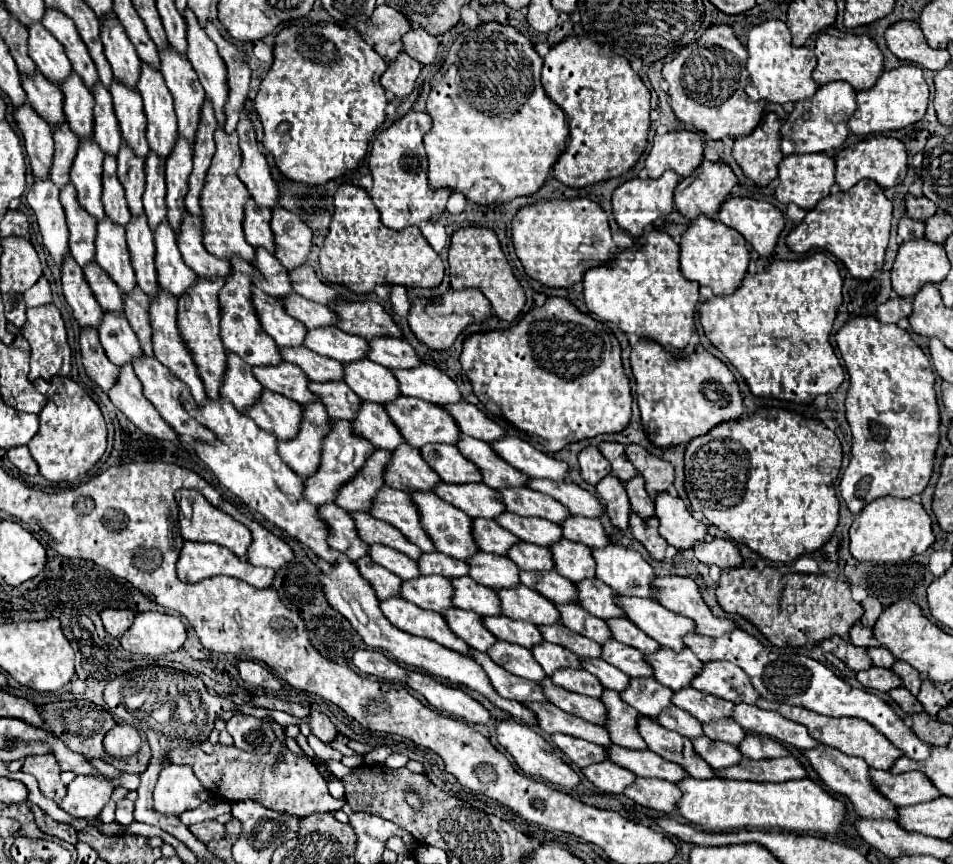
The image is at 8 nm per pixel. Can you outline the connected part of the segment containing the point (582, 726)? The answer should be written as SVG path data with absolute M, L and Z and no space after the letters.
M532 702L532 704L526 704L526 706L538 714L540 728L548 734L562 732L562 734L568 734L568 736L574 736L574 738L588 740L592 744L600 744L600 746L612 744L610 734L602 726L586 722L586 720L582 720L574 714L568 714L568 712L564 712L556 706L550 706L550 704L538 706L538 702Z

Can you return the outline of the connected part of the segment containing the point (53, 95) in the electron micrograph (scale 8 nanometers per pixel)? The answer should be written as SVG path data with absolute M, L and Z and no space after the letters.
M34 74L34 78L22 78L22 88L26 90L28 102L32 108L44 118L52 128L58 128L66 122L62 104L64 104L64 94L58 90L58 86L50 86L42 74Z

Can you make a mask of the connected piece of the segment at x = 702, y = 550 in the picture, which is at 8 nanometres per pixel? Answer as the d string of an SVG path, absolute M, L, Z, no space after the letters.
M710 538L704 542L696 542L692 548L696 558L704 564L718 564L720 568L734 568L742 564L742 556L732 540L726 538Z

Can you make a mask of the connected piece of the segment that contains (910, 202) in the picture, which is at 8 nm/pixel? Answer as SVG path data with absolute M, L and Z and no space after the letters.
M906 194L904 202L906 202L906 214L914 220L926 220L926 218L930 218L930 214L936 212L936 204L930 202L926 196Z

